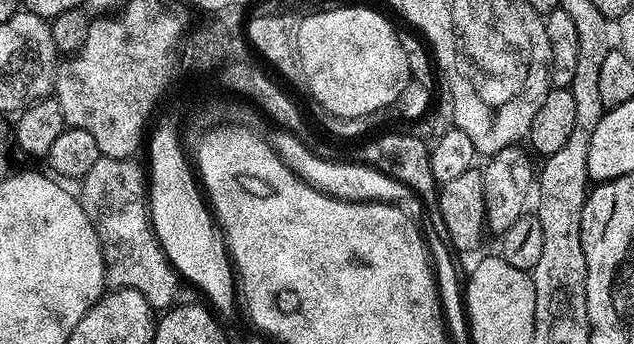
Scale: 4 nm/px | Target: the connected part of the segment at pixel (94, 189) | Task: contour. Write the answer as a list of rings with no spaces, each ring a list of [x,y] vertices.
[[[103,157],[94,161],[90,173],[79,180],[78,198],[100,239],[107,286],[112,289],[129,287],[142,293],[153,309],[168,309],[177,302],[176,294],[180,291],[182,279],[166,257],[156,230],[152,228],[150,187],[146,182],[145,168],[140,168],[136,162],[135,158]]]

